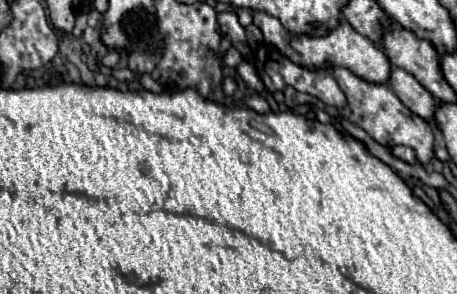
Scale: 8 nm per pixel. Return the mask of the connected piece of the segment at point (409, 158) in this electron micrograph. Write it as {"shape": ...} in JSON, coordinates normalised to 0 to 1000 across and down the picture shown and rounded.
{"shape":[[[864,497],[856,517],[860,517],[873,544],[882,544],[882,551],[891,551],[891,558],[912,558],[908,517],[904,517],[899,503],[891,503],[891,497]]]}

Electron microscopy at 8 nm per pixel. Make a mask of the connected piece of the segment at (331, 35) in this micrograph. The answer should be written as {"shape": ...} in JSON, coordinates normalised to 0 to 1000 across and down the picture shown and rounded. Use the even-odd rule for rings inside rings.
{"shape":[[[746,68],[733,95],[724,95],[707,122],[698,122],[698,116],[659,116],[659,122],[637,116],[632,150],[641,170],[650,170],[659,184],[667,231],[698,231],[698,224],[711,224],[711,211],[720,211],[729,224],[764,231],[786,265],[794,265],[803,279],[821,279],[821,286],[847,279],[851,252],[856,252],[856,224],[851,224],[851,204],[838,184],[838,170],[825,150],[816,150],[807,129],[799,129],[794,116],[777,109],[777,95],[768,82],[759,82],[759,68]]]}

